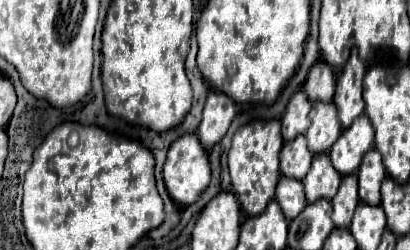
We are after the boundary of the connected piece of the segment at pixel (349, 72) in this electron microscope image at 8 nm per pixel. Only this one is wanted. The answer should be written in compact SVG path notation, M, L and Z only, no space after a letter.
M352 48L348 62L338 74L336 94L332 100L334 106L338 108L338 118L342 122L342 128L348 128L354 122L354 118L358 118L364 112L364 100L362 100L364 72L366 64L358 58L356 48Z

